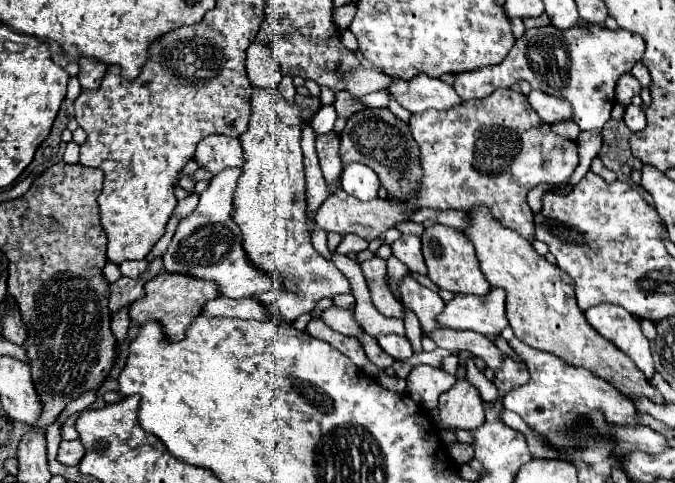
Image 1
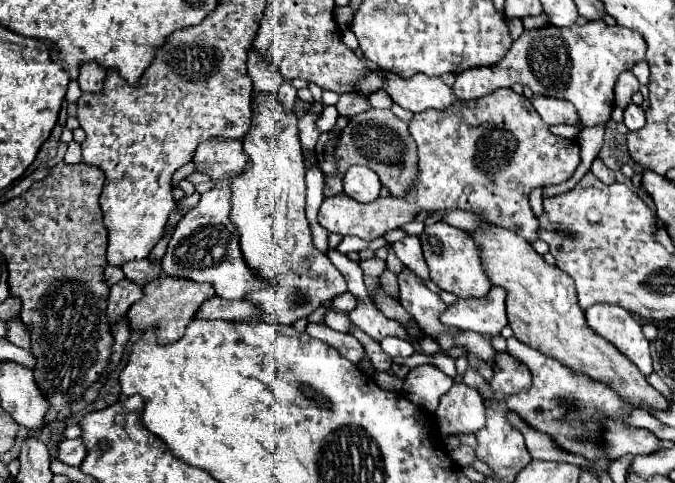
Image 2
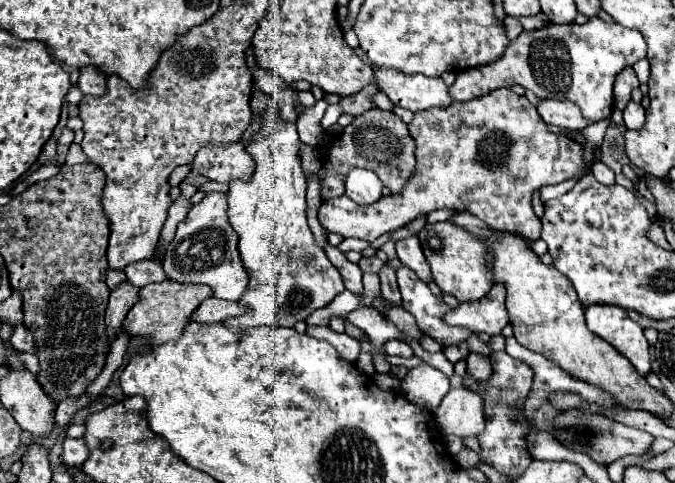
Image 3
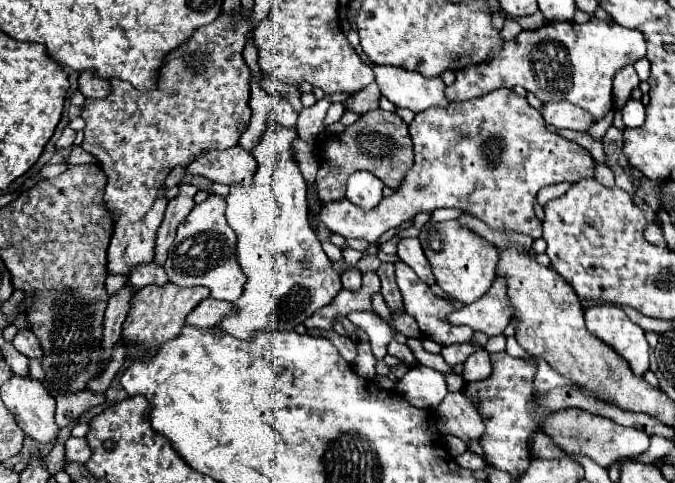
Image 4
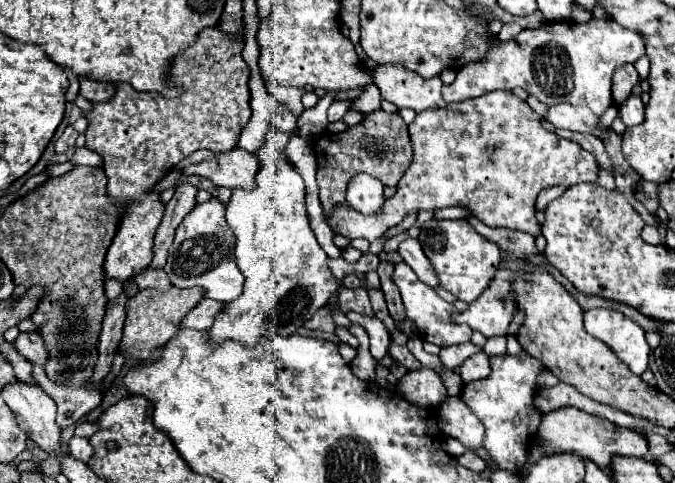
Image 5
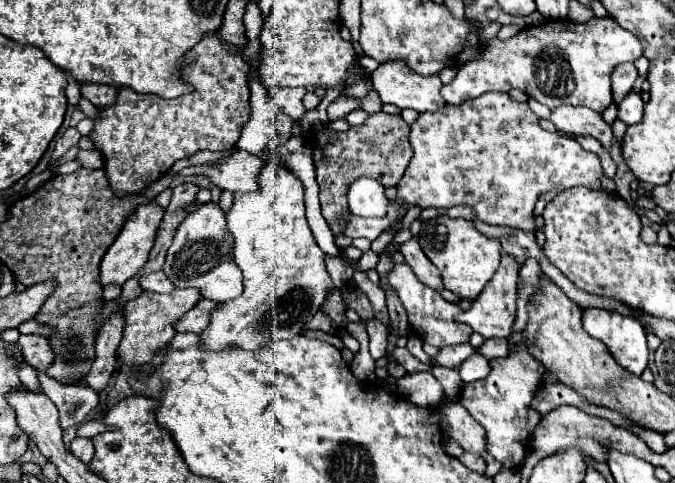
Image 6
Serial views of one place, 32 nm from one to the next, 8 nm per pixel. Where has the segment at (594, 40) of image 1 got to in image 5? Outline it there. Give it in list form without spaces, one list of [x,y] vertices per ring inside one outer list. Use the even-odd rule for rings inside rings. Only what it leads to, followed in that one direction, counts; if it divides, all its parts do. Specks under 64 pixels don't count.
[[[592,18],[584,24],[544,22],[540,28],[522,30],[516,38],[490,48],[484,60],[460,68],[456,80],[444,86],[442,94],[446,102],[462,102],[492,90],[514,90],[520,86],[544,104],[570,102],[602,116],[612,106],[612,74],[616,68],[636,62],[642,56],[642,36],[622,28],[614,20]]]

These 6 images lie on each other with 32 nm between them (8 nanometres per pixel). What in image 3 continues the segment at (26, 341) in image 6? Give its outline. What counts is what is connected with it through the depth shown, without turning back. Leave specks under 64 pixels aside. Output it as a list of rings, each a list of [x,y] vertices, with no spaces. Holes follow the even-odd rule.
[[[24,324],[12,326],[12,336],[10,336],[10,344],[18,350],[24,352],[34,352],[34,340],[32,340],[32,332],[28,332],[28,328]]]

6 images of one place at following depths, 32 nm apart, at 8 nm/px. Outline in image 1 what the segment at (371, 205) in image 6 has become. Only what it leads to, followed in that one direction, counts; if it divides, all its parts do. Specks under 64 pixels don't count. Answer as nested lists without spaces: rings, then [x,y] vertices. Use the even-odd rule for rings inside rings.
[[[346,164],[342,170],[342,190],[358,200],[374,200],[378,194],[378,176],[366,164]]]

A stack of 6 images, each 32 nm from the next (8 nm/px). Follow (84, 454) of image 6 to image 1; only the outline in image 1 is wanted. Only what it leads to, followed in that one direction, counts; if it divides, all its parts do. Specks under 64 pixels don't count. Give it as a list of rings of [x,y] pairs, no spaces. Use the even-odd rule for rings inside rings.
[[[72,440],[72,442],[60,442],[60,450],[58,450],[58,462],[62,462],[64,466],[76,466],[80,462],[80,458],[84,456],[84,446],[80,440]]]

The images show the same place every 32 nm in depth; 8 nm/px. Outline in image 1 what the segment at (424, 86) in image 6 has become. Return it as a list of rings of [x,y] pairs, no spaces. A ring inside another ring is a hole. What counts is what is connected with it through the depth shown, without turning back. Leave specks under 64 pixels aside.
[[[424,74],[414,76],[412,80],[394,80],[388,88],[400,104],[412,114],[434,110],[448,110],[462,104],[456,90],[444,84],[440,78],[430,78]]]

